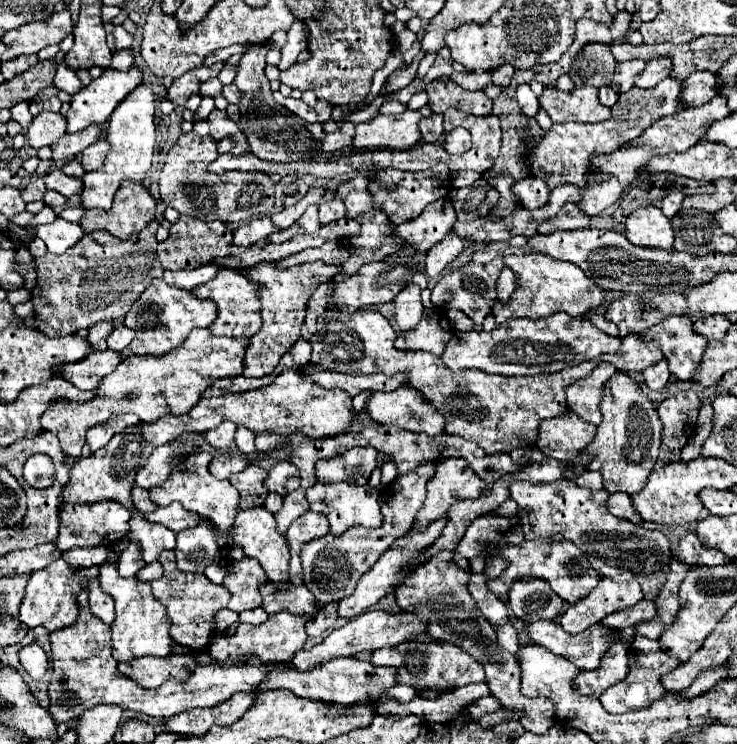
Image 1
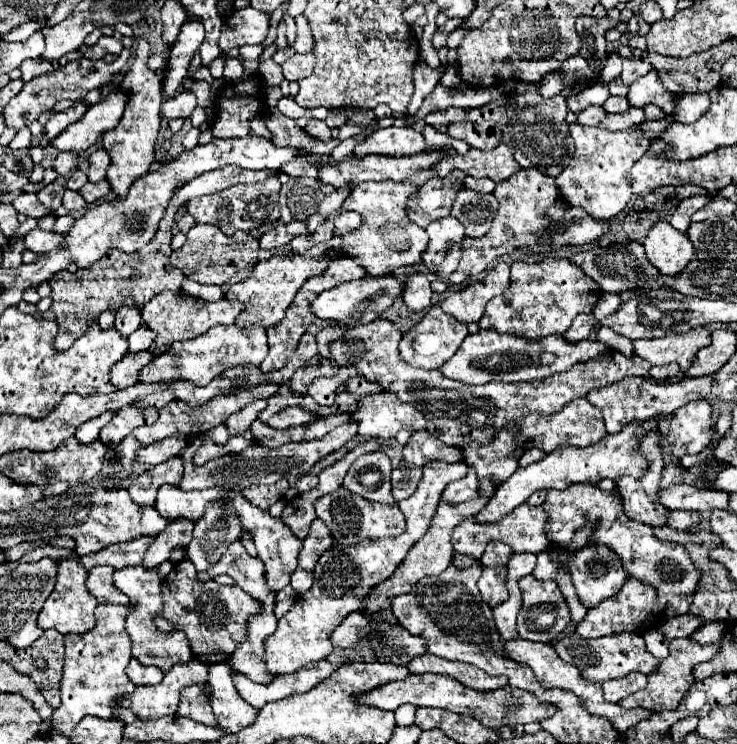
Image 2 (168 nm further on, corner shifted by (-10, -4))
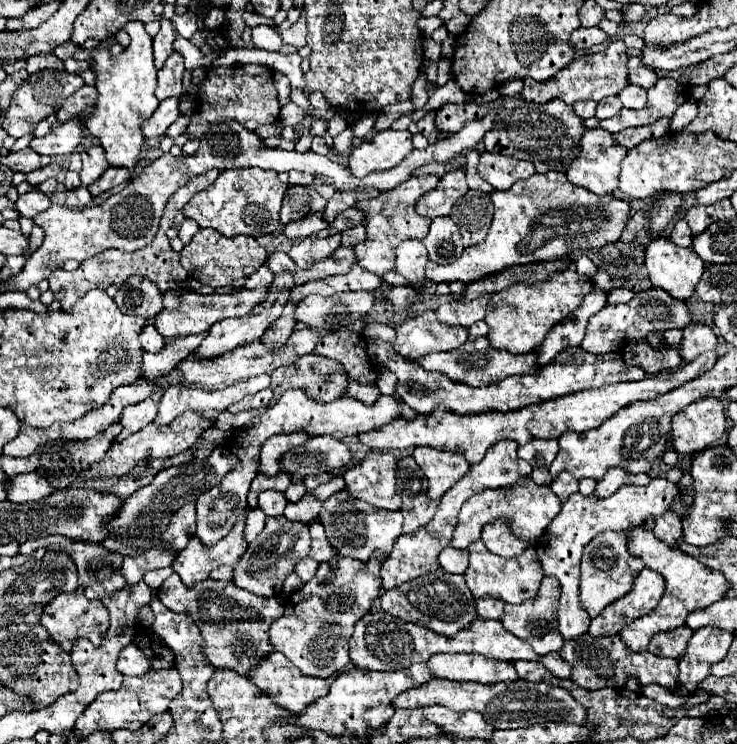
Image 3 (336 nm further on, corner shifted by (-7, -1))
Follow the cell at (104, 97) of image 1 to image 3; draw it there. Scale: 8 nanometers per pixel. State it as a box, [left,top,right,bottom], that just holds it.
[29,120,83,156]

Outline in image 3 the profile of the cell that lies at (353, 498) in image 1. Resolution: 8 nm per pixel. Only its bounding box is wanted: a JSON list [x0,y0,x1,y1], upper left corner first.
[319,490,403,562]

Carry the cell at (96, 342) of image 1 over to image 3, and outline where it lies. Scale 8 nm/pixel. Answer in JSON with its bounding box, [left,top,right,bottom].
[115,276,163,318]

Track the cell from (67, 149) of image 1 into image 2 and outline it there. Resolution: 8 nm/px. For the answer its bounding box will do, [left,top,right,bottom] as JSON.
[52,151,78,177]

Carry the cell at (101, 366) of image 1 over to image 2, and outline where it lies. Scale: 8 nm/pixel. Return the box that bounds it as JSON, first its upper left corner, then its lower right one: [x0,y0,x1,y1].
[110,351,154,389]

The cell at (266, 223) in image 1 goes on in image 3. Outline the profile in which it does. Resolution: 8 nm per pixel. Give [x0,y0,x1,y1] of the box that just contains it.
[285,212,329,240]

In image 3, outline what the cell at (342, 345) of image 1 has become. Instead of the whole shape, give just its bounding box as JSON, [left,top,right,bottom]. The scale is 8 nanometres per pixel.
[363,324,647,414]

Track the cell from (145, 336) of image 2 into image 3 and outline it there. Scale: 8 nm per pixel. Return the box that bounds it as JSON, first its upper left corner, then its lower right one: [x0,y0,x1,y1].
[139,326,165,352]

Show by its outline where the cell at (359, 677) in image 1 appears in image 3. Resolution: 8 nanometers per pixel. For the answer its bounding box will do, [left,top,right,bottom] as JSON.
[395,678,587,728]

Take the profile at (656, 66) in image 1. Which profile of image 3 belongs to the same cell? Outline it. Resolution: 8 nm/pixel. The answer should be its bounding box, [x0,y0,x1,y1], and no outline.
[619,84,647,110]

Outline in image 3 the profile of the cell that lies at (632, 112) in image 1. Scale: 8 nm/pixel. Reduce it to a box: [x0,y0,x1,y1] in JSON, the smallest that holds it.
[567,130,627,194]

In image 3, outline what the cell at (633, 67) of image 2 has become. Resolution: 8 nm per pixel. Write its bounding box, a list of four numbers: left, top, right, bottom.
[629,64,659,90]

